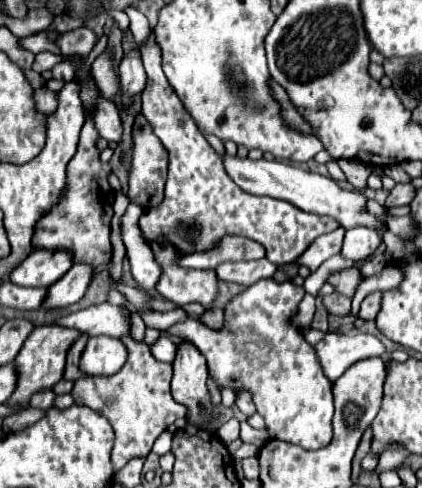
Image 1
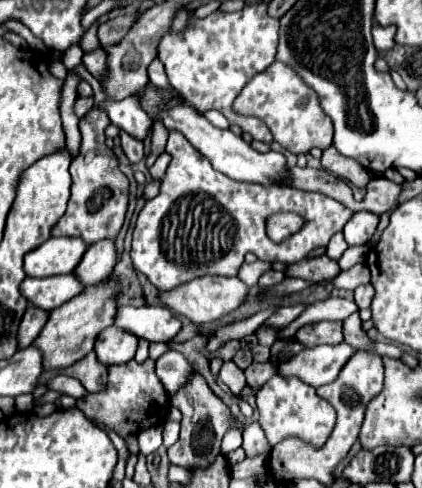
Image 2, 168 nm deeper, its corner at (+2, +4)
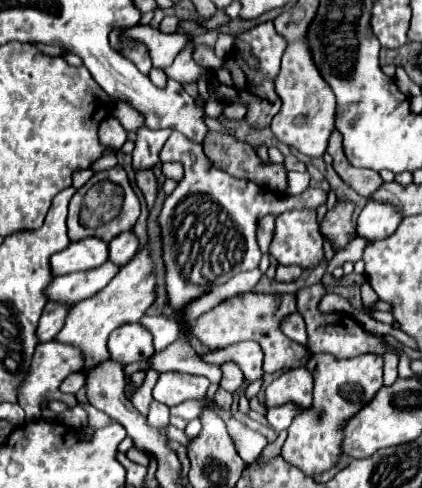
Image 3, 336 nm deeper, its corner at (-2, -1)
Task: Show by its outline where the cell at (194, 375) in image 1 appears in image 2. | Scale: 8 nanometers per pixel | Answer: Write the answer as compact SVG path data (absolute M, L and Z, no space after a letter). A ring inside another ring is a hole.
M196 372L190 376L188 384L180 388L172 398L170 404L182 412L182 432L174 446L168 448L168 458L172 464L182 466L186 470L208 468L214 458L220 454L220 442L224 432L230 426L230 410L226 404L208 388L206 380Z

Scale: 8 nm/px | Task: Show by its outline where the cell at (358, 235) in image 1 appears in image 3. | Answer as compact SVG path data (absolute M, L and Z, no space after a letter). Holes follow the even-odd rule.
M368 199L368 205L358 217L358 235L370 241L386 239L396 231L400 221L402 217L394 211L394 207Z

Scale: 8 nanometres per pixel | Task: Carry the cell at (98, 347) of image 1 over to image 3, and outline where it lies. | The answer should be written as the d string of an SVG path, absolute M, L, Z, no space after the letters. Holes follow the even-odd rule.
M130 323L124 327L118 327L108 337L108 351L110 359L118 361L122 365L144 361L154 355L152 347L152 335L140 327L140 323Z

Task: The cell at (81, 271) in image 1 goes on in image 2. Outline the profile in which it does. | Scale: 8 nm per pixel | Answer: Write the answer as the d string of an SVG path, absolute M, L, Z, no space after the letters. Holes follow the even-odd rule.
M106 238L86 250L82 262L78 264L78 268L74 272L78 274L80 282L84 282L84 286L88 286L88 284L98 284L104 278L108 278L112 274L114 266L116 266L116 244L114 244L114 240Z

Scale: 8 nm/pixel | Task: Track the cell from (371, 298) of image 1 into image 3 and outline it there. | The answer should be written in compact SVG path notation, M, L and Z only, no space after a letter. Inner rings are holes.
M384 353L384 385L392 385L398 377L398 357L394 353Z

